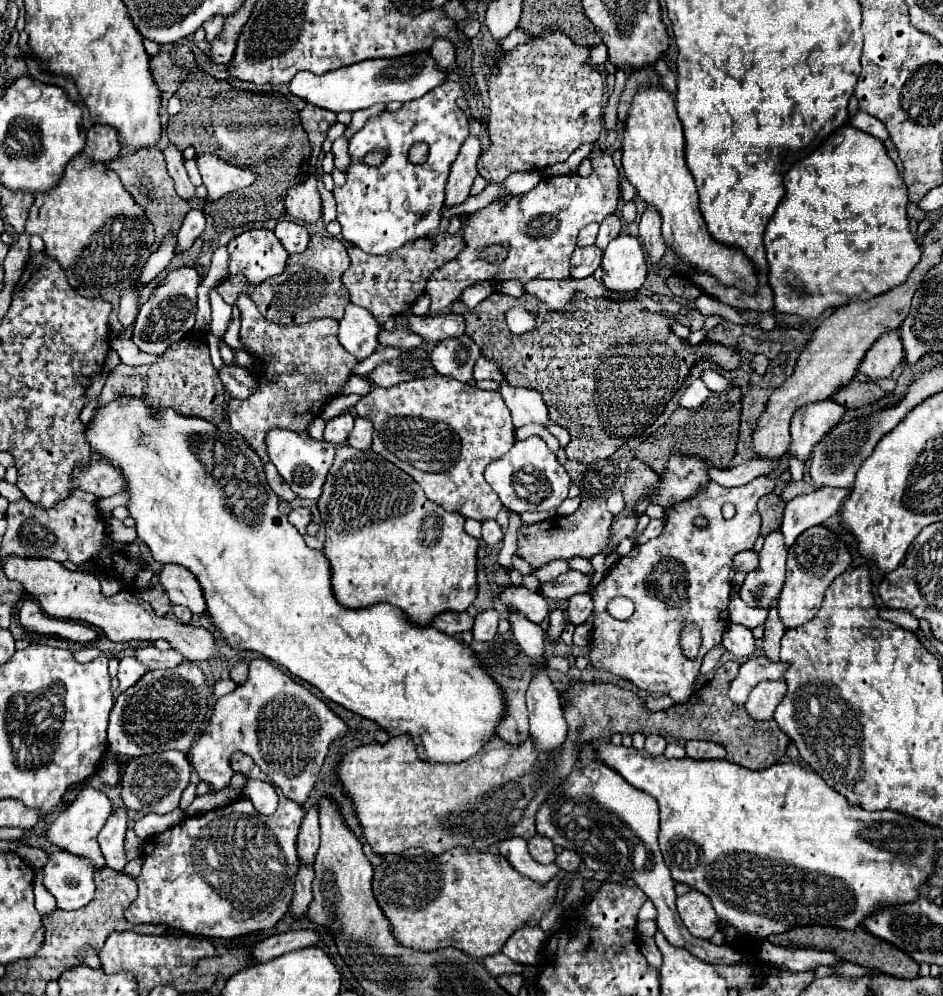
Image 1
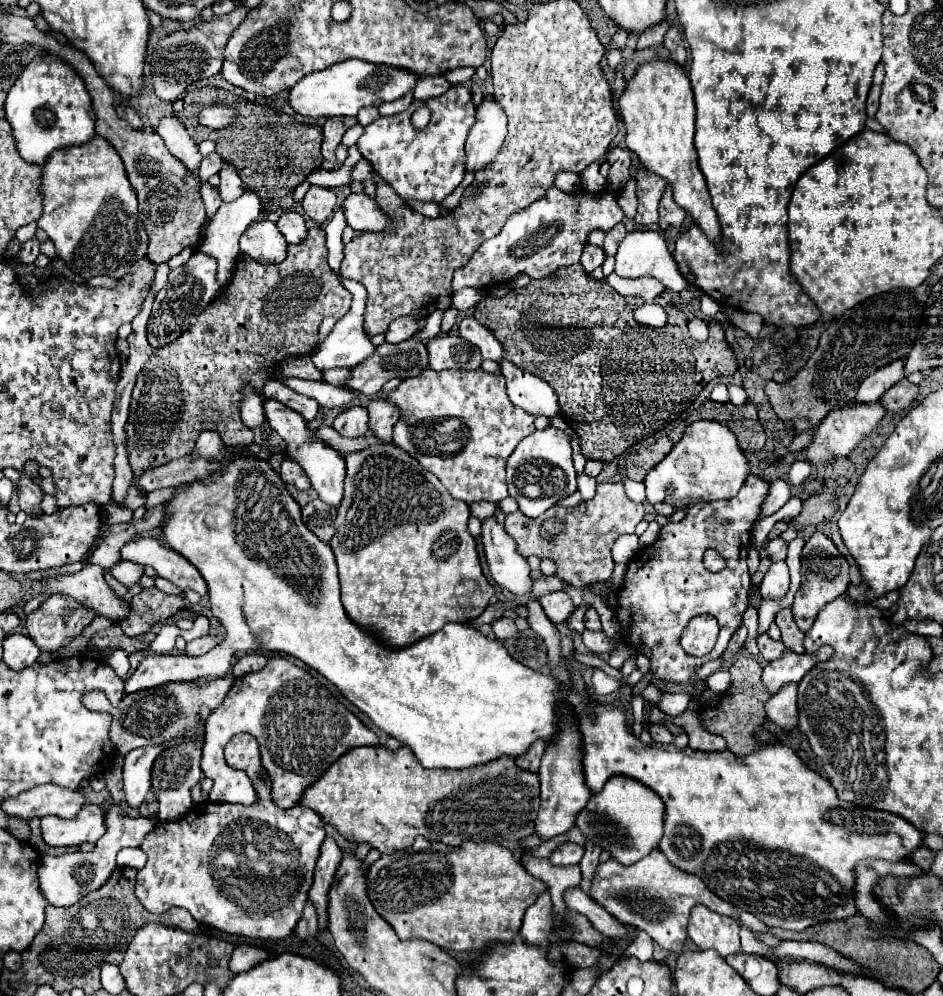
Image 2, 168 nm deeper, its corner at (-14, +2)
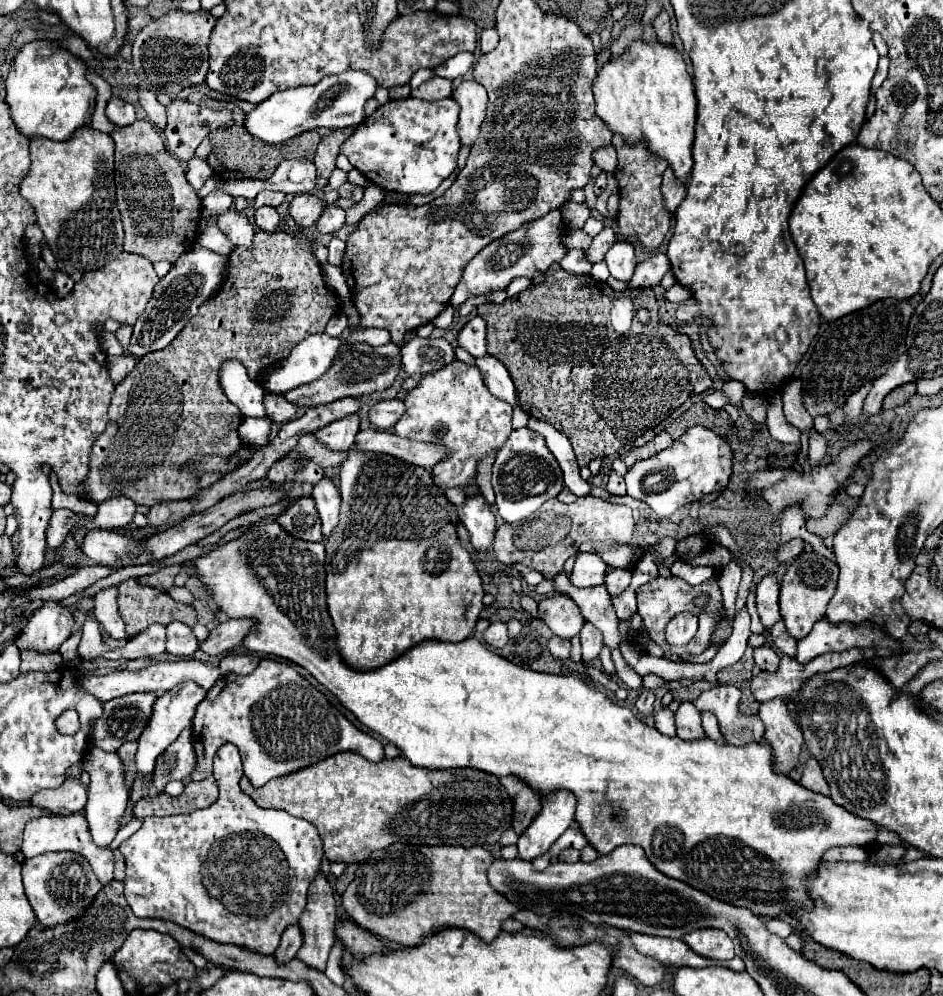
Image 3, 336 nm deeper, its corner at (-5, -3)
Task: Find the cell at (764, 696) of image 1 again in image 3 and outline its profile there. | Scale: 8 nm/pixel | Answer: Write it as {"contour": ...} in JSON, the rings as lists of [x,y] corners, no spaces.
{"contour":[[[771,699],[761,703],[759,717],[765,723],[765,741],[773,751],[775,773],[789,775],[799,763],[799,753],[803,747],[803,733],[787,711],[783,699]]]}

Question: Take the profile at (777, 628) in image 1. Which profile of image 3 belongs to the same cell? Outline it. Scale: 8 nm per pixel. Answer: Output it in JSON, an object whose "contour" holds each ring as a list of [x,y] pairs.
{"contour":[[[777,621],[777,623],[769,629],[769,635],[771,635],[773,647],[775,647],[779,653],[789,655],[789,657],[795,657],[795,653],[797,653],[797,641],[787,633],[783,621]]]}

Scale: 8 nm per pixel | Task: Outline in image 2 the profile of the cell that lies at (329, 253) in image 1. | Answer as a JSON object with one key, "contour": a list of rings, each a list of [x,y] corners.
{"contour":[[[310,228],[308,240],[298,246],[288,246],[288,256],[280,264],[260,264],[250,256],[240,256],[232,280],[216,300],[200,314],[198,322],[172,344],[154,350],[148,364],[136,378],[130,402],[130,416],[126,422],[126,444],[132,472],[138,476],[144,468],[166,464],[192,452],[200,430],[220,432],[224,444],[250,444],[254,434],[240,420],[240,388],[250,382],[256,392],[268,380],[262,372],[268,364],[278,364],[288,356],[306,356],[316,348],[316,332],[324,318],[344,318],[352,304],[352,294],[342,286],[338,274],[326,264],[326,232]]]}

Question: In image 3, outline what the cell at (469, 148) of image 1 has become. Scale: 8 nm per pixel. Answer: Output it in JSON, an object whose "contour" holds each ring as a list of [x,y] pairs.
{"contour":[[[465,79],[459,87],[453,89],[451,95],[459,105],[459,123],[457,131],[463,145],[473,145],[479,135],[485,111],[487,111],[487,91],[481,83],[473,79]]]}

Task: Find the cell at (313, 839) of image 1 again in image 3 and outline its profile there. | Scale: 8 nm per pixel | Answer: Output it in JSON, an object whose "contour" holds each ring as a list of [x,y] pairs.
{"contour":[[[319,873],[319,877],[315,877],[313,885],[311,885],[311,893],[307,897],[307,907],[299,917],[299,927],[303,931],[303,945],[297,953],[297,959],[303,961],[307,967],[317,969],[317,971],[325,971],[327,965],[327,957],[331,951],[331,945],[335,941],[335,923],[337,923],[337,907],[335,907],[335,895],[331,885],[327,883],[325,875]]]}

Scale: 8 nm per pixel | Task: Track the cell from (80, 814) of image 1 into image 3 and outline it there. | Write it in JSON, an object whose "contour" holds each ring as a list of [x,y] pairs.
{"contour":[[[73,813],[73,815],[51,815],[51,817],[37,817],[27,821],[25,831],[23,831],[23,843],[21,843],[21,853],[29,859],[47,851],[73,851],[83,855],[89,865],[93,867],[95,875],[99,881],[105,885],[107,881],[113,879],[113,851],[109,847],[99,847],[93,843],[89,825],[83,817],[83,813]]]}

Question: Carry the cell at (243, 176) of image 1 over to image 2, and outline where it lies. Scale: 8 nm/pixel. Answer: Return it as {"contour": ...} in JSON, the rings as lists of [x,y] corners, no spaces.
{"contour":[[[224,162],[222,170],[220,170],[220,186],[218,186],[222,202],[234,202],[236,198],[240,198],[244,194],[244,184],[242,184],[238,172],[240,170],[236,164]]]}

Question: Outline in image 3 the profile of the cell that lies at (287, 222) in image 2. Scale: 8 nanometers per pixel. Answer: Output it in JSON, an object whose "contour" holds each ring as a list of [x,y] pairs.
{"contour":[[[265,205],[255,211],[255,225],[259,225],[263,231],[275,231],[275,229],[281,229],[281,217],[277,209]]]}

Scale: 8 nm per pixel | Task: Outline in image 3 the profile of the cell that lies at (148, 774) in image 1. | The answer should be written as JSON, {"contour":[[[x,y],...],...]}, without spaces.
{"contour":[[[183,729],[181,735],[161,753],[157,765],[155,765],[155,773],[153,773],[153,781],[159,793],[163,793],[163,787],[167,781],[173,779],[187,779],[193,769],[195,769],[195,751],[193,751],[193,737],[191,737],[191,729]]]}

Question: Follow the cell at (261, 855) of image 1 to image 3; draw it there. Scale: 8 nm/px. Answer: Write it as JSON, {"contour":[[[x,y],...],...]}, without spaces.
{"contour":[[[235,745],[219,749],[213,775],[219,785],[219,797],[213,805],[193,813],[145,817],[139,831],[121,843],[119,851],[125,857],[125,899],[137,917],[167,919],[211,941],[271,955],[285,927],[295,925],[307,905],[307,889],[319,873],[323,859],[321,839],[309,821],[285,811],[261,809],[239,789],[243,765]]]}

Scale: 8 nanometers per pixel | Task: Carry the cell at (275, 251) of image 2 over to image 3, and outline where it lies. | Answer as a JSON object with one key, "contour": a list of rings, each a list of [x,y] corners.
{"contour":[[[229,209],[229,211],[221,213],[217,223],[219,223],[219,229],[231,239],[231,243],[235,247],[239,247],[239,245],[251,245],[251,235],[255,233],[253,225],[249,223],[247,217],[239,215],[235,209]]]}

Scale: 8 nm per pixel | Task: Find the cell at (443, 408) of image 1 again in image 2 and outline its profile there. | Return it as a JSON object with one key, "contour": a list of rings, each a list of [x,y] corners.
{"contour":[[[424,370],[420,376],[404,380],[386,398],[400,408],[400,420],[394,426],[394,444],[420,460],[422,468],[432,472],[452,498],[466,504],[494,502],[498,504],[508,496],[506,490],[506,458],[518,446],[524,436],[534,428],[534,416],[516,408],[506,392],[506,380],[502,374],[488,374],[484,370]]]}

